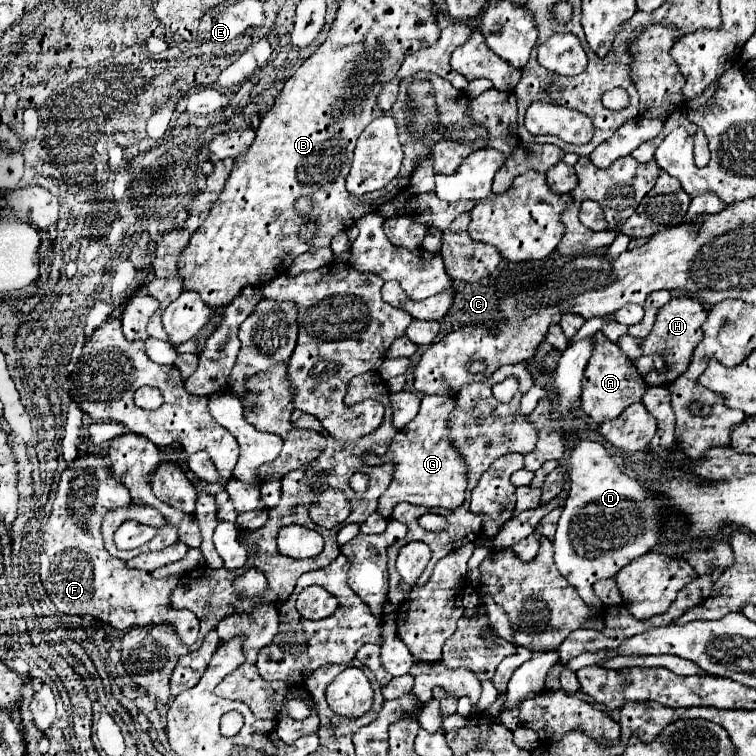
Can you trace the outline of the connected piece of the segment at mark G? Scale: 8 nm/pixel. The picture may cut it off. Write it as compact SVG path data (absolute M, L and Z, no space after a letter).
M423 396L419 414L401 428L387 454L385 460L393 462L393 480L389 488L379 498L379 508L385 518L391 516L395 504L399 502L411 502L421 506L441 506L441 508L457 508L465 500L465 488L467 488L467 472L465 464L461 462L459 452L451 446L447 440L447 418L455 406L455 398L451 396Z

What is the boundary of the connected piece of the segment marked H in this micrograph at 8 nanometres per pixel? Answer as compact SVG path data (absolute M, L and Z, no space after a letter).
M677 298L677 300L671 300L669 304L665 304L659 314L657 314L657 320L655 320L655 326L651 330L651 334L645 338L645 340L639 340L639 338L633 338L629 334L621 336L617 340L617 346L625 352L625 356L629 360L637 360L639 356L645 356L645 354L659 354L663 356L665 360L665 370L659 372L659 370L651 370L649 374L645 374L645 382L649 386L667 386L671 382L675 382L679 378L681 372L685 372L689 368L689 362L691 362L691 356L693 356L693 350L695 346L699 344L699 340L703 338L703 332L701 332L701 324L705 322L707 318L707 310L697 302L697 300L691 300L691 298Z

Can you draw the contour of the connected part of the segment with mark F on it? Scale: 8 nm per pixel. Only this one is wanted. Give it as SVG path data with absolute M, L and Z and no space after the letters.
M83 454L67 466L59 480L57 500L45 524L45 542L39 552L37 574L41 574L45 598L53 600L61 614L91 614L119 630L145 624L173 624L183 644L191 646L199 634L199 620L190 610L169 608L169 594L177 586L179 576L155 580L149 572L129 568L103 548L99 532L103 516L107 510L129 504L127 488L111 476L107 462L99 454Z

